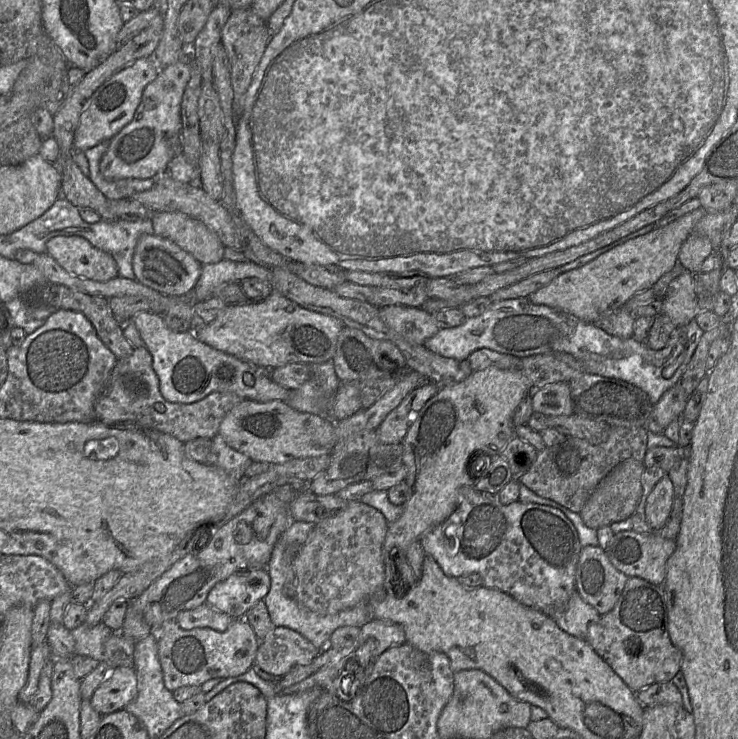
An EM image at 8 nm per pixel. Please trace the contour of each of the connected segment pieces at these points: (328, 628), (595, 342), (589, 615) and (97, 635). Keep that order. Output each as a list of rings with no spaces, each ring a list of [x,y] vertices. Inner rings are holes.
[[[293,521],[290,527],[279,538],[266,567],[271,578],[271,586],[263,602],[268,608],[274,627],[293,629],[308,639],[316,648],[323,650],[329,643],[331,634],[337,628],[342,626],[360,628],[373,620],[373,613],[371,612],[370,604],[366,601],[336,614],[320,614],[309,610],[292,597],[292,563],[300,548],[307,541],[314,526],[315,524],[309,522]]]
[[[520,297],[492,302],[482,314],[466,318],[459,326],[440,329],[423,346],[458,361],[466,360],[472,352],[481,348],[520,358],[567,353],[581,363],[584,372],[634,384],[646,392],[655,405],[680,380],[703,333],[693,319],[686,326],[675,328],[664,348],[653,350],[633,337],[622,339],[612,336],[593,323],[547,305],[534,304],[528,297]],[[671,364],[679,366],[674,375],[666,379],[663,370]]]
[[[575,575],[575,593],[571,596],[567,604],[559,611],[553,611],[551,618],[555,621],[558,627],[574,637],[585,639],[589,626],[599,619],[600,614],[595,608],[586,603],[576,592],[576,575]]]
[[[83,623],[71,634],[75,640],[75,655],[83,655],[99,662],[104,661],[104,643],[114,631],[103,623],[89,626]]]

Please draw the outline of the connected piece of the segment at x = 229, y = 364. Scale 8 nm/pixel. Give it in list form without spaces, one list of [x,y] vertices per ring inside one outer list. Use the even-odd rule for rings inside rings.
[[[142,311],[132,316],[130,320],[135,324],[144,341],[144,346],[152,355],[152,366],[159,378],[160,392],[169,402],[190,404],[203,399],[212,392],[233,392],[242,399],[257,402],[287,401],[292,393],[292,390],[274,382],[269,374],[263,371],[266,368],[258,368],[253,363],[212,348],[199,341],[193,332],[179,333],[172,331],[158,314]]]

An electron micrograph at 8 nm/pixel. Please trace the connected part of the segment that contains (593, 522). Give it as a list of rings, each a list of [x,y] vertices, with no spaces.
[[[627,459],[618,464],[597,486],[587,500],[580,517],[583,523],[594,530],[630,518],[642,497],[642,475],[646,467],[635,459]]]

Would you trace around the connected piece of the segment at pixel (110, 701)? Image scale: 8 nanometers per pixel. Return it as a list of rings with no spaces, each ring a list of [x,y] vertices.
[[[134,667],[114,668],[90,698],[92,708],[101,716],[124,709],[138,694]]]

